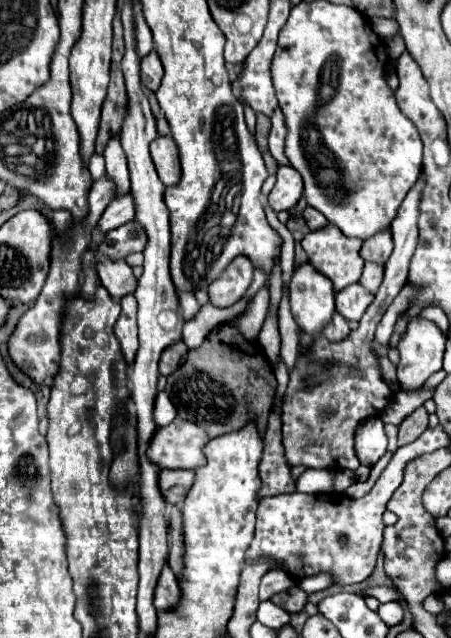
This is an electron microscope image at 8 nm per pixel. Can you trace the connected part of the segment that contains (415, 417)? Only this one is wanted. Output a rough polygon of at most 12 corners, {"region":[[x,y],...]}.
{"region":[[417,408],[398,426],[398,447],[427,430],[429,414]]}

